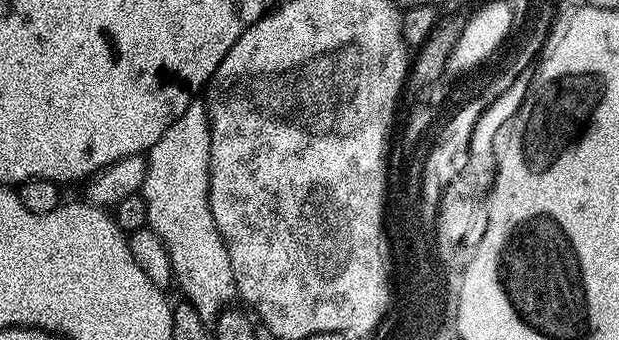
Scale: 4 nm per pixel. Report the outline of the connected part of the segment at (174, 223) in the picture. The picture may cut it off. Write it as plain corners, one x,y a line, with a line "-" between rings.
196,99
185,107
185,111
153,143
145,156
147,158
147,178
143,184
145,207
149,211
147,228
152,229
165,243
165,251
169,251
169,263
174,280
183,288
186,304
191,305
201,315
201,319
214,323
219,314
236,300
235,280
233,279
233,263
229,263
229,251
223,242
221,231
217,231
217,223
213,219
213,211
209,207
209,155
211,154
211,120
207,114
207,106

